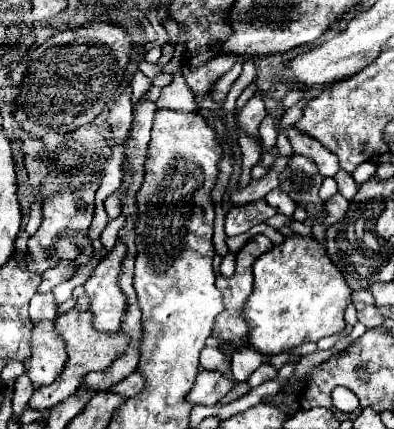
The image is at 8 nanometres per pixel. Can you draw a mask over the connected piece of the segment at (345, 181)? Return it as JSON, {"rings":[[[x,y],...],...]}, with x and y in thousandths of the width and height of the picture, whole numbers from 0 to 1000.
{"rings":[[[858,399],[853,408],[848,408],[848,422],[858,427],[858,445],[888,469],[898,455],[904,455],[904,441],[909,441],[909,431],[904,431],[904,422],[893,417],[893,408],[888,403],[878,403],[878,399]]]}

